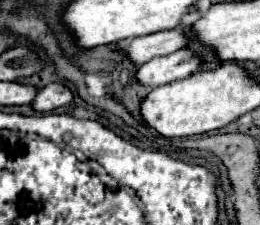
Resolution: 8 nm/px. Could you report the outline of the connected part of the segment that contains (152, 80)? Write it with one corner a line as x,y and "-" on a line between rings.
184,48
180,52
168,54
168,56
160,56
156,60
150,60
146,64
142,64
138,68
136,78
144,84
144,86
162,86
162,84
170,84
176,80
182,80
186,76
192,76
194,72
198,72
202,64
202,58
190,50

